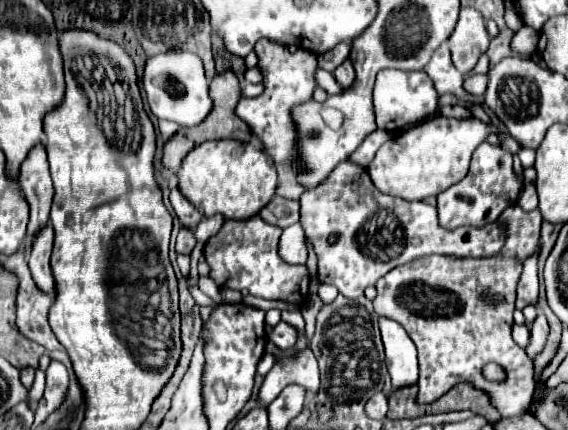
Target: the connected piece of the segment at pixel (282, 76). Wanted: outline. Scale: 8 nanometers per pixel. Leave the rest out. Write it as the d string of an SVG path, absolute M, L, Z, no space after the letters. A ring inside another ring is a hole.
M268 38L256 44L256 54L260 58L260 70L264 74L264 92L256 98L242 98L236 106L236 114L250 126L252 134L258 136L274 162L286 162L292 166L296 158L296 126L290 118L290 110L298 104L304 104L312 98L316 88L314 70L318 68L316 56L308 50L290 52L286 46L278 42L270 42Z

